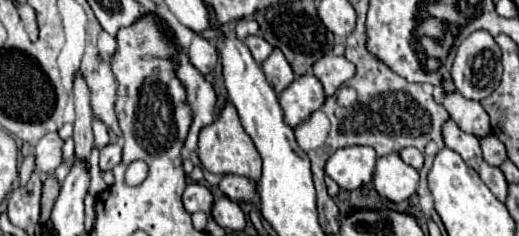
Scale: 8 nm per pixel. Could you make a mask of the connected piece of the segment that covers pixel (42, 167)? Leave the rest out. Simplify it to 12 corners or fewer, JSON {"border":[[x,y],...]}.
{"border":[[46,133],[34,147],[36,171],[62,163],[62,139]]}

